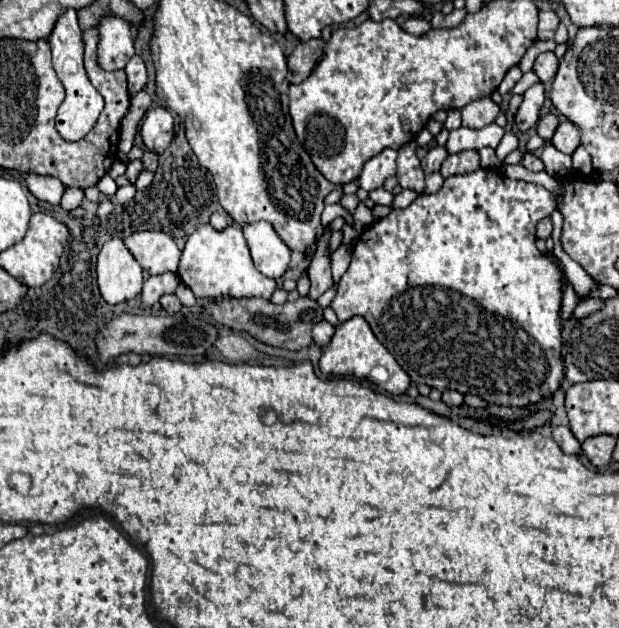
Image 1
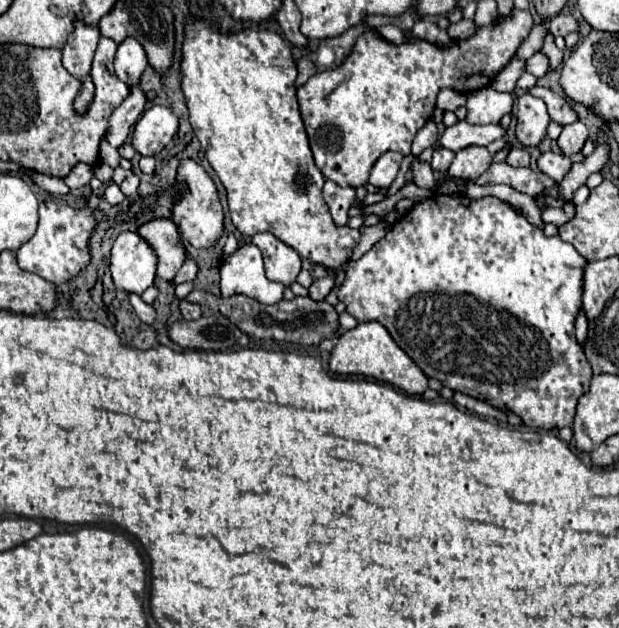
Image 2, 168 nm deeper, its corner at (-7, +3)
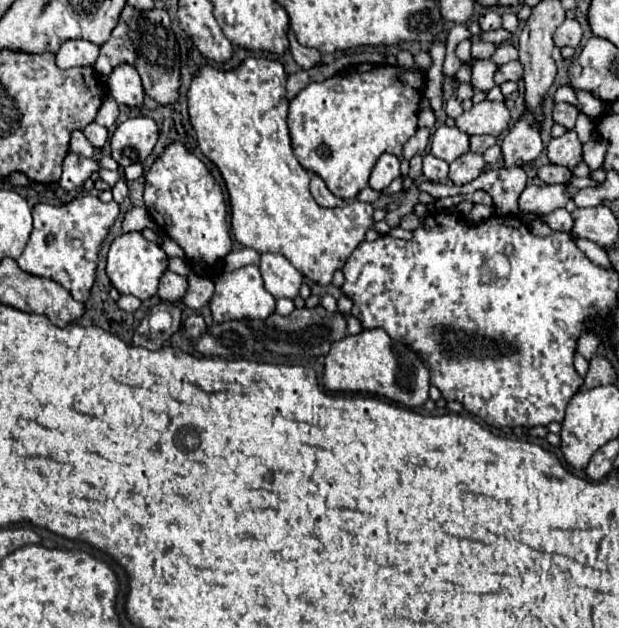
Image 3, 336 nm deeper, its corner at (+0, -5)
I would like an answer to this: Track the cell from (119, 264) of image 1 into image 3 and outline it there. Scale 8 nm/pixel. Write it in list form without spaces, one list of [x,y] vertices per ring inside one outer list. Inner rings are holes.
[[[123,233],[109,247],[107,277],[121,295],[135,295],[141,301],[153,297],[157,293],[157,283],[165,269],[167,269],[165,251],[159,245],[147,241],[141,233]]]

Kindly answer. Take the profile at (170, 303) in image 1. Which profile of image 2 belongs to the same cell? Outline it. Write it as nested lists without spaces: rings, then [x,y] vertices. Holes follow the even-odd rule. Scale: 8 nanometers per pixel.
[[[180,301],[180,311],[182,311],[182,317],[184,317],[186,321],[192,321],[192,319],[200,319],[200,317],[202,317],[202,309],[200,309],[200,305],[196,305],[196,303]]]

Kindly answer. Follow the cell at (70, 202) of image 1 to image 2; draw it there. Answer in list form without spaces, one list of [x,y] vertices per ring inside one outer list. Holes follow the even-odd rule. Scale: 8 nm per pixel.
[[[30,171],[28,175],[30,175],[30,179],[34,181],[34,185],[38,185],[40,189],[44,189],[44,191],[48,191],[48,193],[66,195],[66,193],[70,191],[60,177],[50,177],[50,175],[44,175],[44,173],[38,173],[38,171]]]

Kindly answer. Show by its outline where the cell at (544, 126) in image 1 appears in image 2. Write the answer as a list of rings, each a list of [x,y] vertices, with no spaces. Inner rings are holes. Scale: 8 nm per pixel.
[[[532,87],[528,93],[532,93],[533,96],[542,97],[544,103],[548,105],[548,113],[550,113],[550,119],[560,123],[560,125],[568,125],[568,123],[574,123],[578,121],[578,115],[576,111],[570,107],[568,99],[550,91],[550,89],[544,89],[544,87]]]

